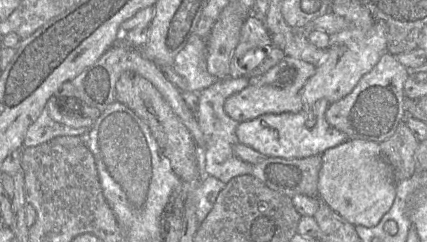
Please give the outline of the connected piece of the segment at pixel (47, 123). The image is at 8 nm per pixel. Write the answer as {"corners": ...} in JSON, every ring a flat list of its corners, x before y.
{"corners":[[46,107,39,117,28,127,23,141,24,147,37,146,58,136,85,136,91,128,73,128,54,121]]}

